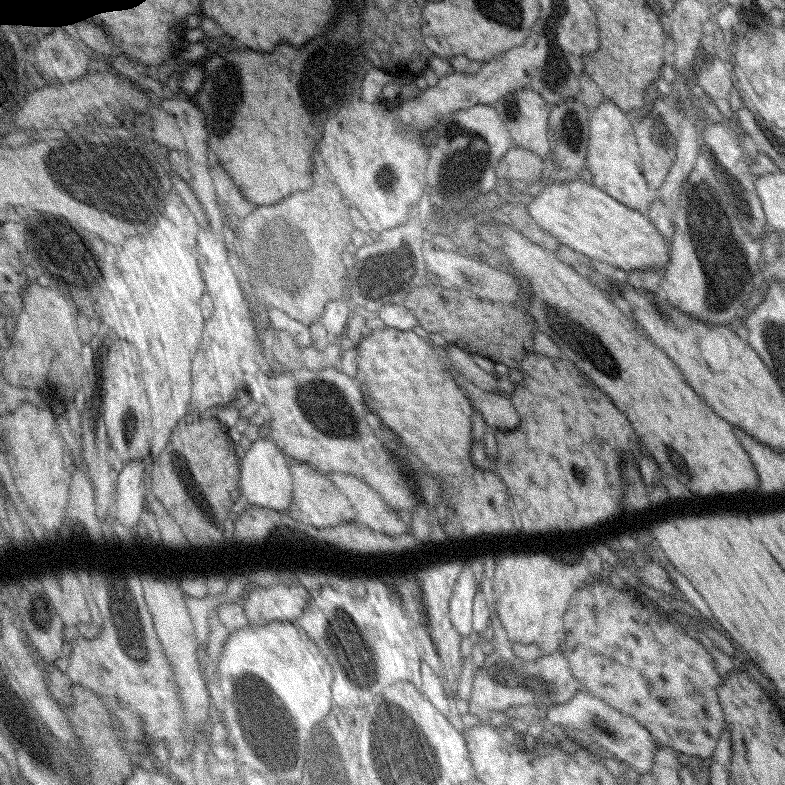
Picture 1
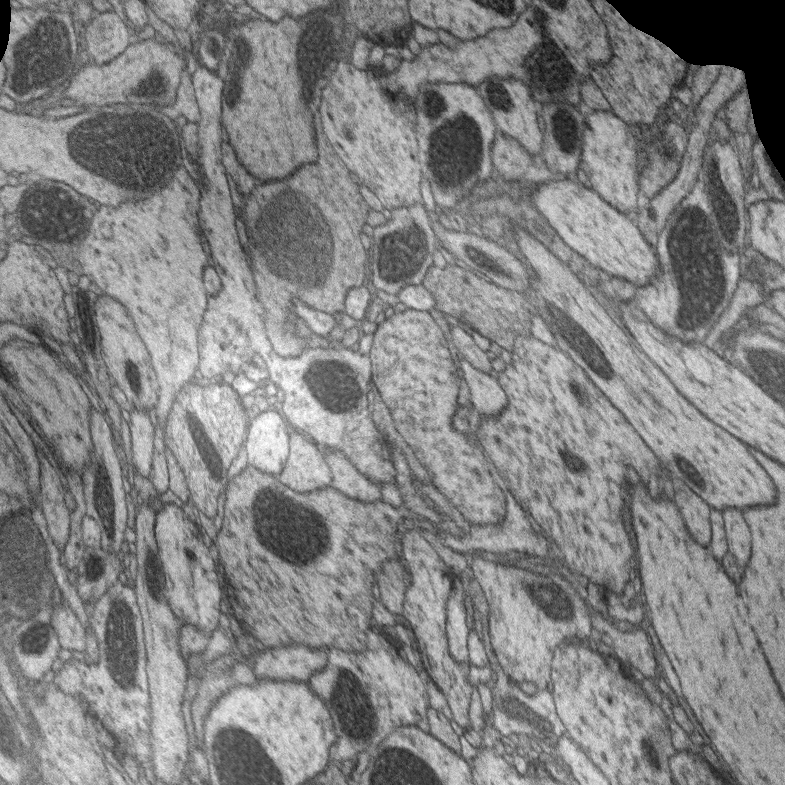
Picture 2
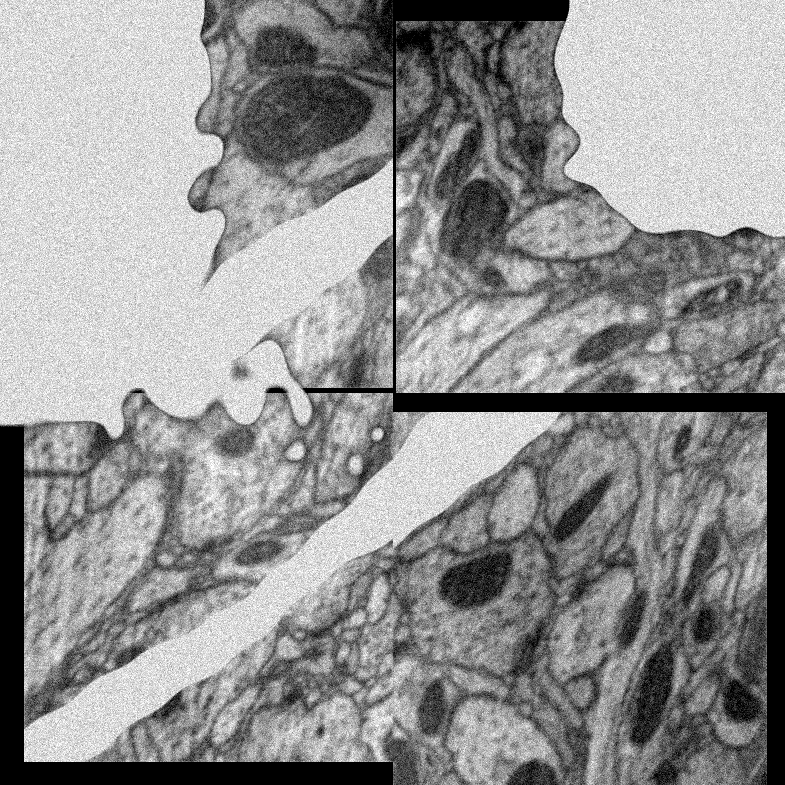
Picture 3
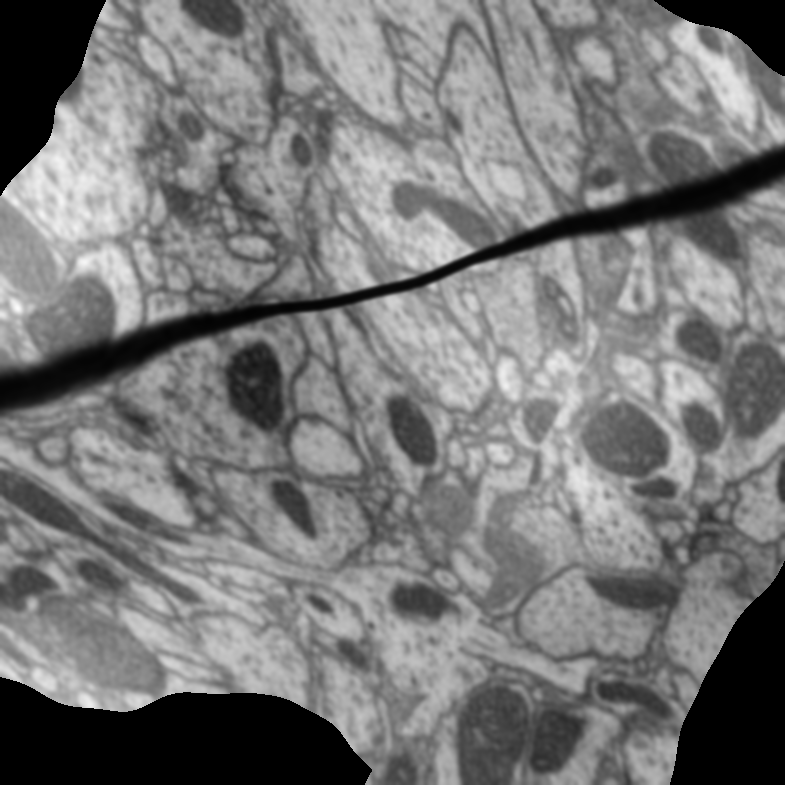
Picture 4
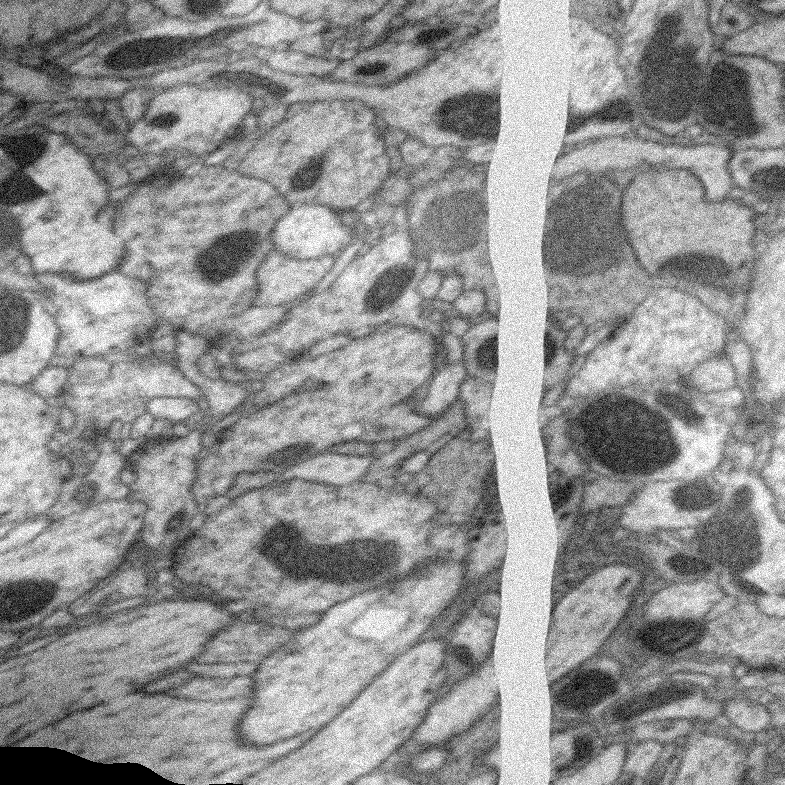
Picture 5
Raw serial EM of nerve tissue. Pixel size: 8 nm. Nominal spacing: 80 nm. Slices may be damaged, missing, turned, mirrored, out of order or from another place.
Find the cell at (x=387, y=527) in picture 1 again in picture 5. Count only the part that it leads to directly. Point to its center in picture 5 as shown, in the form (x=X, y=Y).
(x=267, y=361)

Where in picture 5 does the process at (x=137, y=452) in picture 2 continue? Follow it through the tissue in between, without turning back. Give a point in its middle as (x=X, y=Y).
(x=289, y=64)

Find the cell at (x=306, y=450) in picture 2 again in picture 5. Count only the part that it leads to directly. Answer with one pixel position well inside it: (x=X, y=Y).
(x=280, y=282)

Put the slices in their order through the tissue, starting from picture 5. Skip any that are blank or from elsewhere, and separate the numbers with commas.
5, 4, 3, 2, 1

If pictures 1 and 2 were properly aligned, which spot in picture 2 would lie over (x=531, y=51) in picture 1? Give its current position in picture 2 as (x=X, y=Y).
(x=525, y=42)

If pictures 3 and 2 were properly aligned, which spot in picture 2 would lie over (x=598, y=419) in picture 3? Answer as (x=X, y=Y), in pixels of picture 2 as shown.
(x=209, y=372)

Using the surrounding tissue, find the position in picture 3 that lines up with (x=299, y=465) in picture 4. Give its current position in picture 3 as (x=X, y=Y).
(x=538, y=524)

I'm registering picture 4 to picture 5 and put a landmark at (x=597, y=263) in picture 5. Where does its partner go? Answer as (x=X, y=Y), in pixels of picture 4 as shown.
(x=530, y=556)

